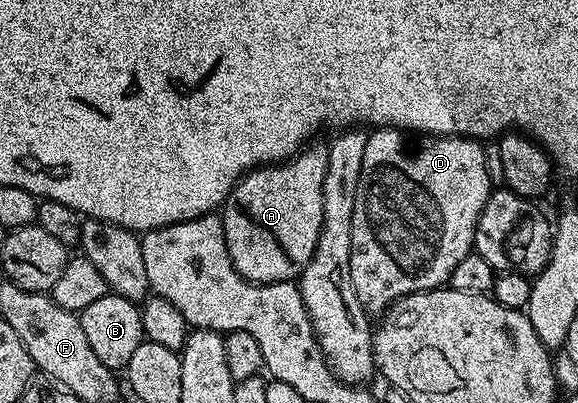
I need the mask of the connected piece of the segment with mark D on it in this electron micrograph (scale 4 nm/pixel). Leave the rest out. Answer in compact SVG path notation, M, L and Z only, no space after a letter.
M383 127L370 131L368 146L364 148L364 169L360 169L360 185L356 189L356 209L352 209L352 285L360 305L371 316L378 317L399 299L417 291L433 291L449 284L452 269L464 261L474 251L474 230L480 213L488 201L492 184L490 171L486 168L486 151L477 139L467 139L460 135L423 135L399 131L396 127Z

